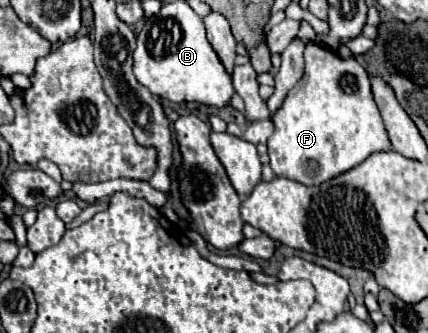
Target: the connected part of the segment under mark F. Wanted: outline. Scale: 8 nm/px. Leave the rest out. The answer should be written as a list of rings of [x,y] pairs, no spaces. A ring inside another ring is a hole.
[[[307,44],[305,46],[305,74],[303,78],[287,92],[281,108],[271,114],[271,122],[275,124],[273,136],[267,140],[271,168],[277,176],[297,180],[305,186],[327,182],[341,172],[351,170],[353,166],[361,164],[367,156],[379,150],[389,150],[389,138],[379,114],[379,108],[373,100],[369,76],[365,68],[355,60],[343,60],[333,50],[321,44]]]

